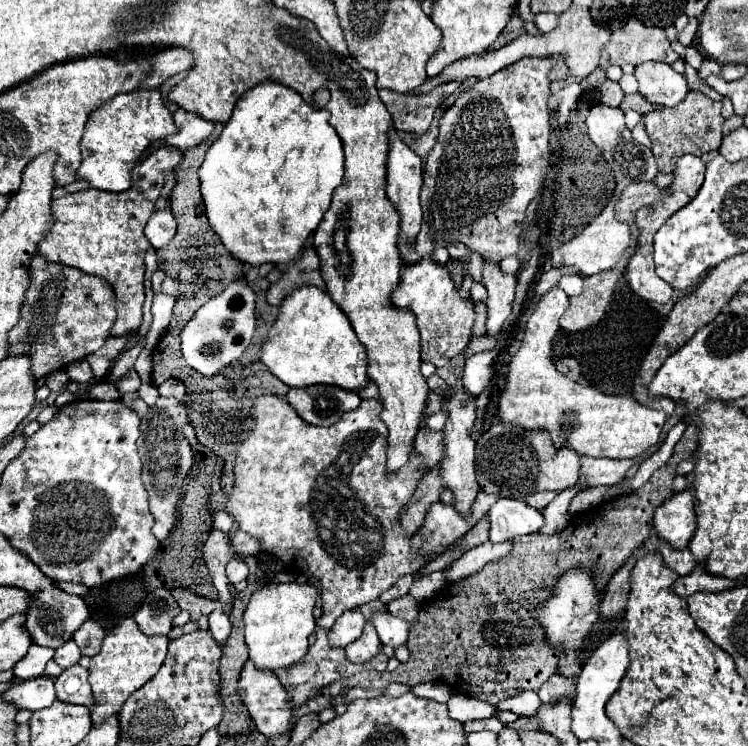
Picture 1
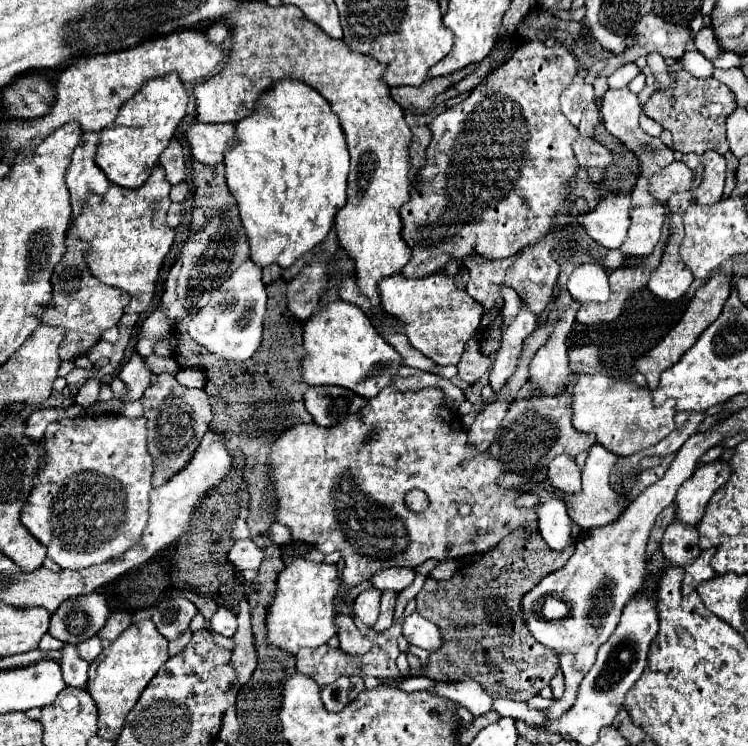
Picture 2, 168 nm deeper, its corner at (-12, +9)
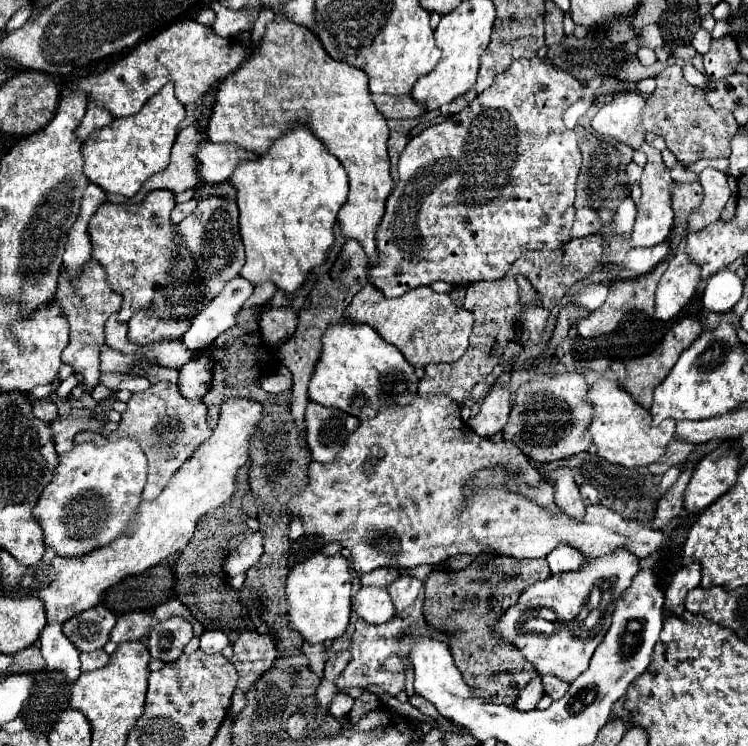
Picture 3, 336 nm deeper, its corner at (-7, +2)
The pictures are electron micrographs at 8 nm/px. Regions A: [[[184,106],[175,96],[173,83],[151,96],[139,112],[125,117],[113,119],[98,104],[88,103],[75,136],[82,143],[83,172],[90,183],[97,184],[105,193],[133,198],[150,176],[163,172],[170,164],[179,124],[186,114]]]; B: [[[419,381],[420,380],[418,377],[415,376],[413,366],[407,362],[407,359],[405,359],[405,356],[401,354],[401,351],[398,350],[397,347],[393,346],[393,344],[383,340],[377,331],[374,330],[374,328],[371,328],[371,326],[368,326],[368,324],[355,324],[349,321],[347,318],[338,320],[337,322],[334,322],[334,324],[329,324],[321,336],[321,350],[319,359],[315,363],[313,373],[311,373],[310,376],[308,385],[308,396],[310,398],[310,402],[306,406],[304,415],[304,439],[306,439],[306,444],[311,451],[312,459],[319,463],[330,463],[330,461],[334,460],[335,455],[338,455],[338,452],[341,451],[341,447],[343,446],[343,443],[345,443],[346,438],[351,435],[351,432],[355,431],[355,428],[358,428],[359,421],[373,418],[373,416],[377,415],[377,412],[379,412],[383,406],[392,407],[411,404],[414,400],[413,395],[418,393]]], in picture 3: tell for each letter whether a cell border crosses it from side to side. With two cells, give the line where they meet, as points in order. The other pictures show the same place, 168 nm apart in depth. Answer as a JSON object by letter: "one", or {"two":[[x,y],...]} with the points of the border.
{"A":{"two":[[114,119],[98,130],[82,143]]},"B":{"two":[[310,401],[336,407],[356,416],[360,420]]}}

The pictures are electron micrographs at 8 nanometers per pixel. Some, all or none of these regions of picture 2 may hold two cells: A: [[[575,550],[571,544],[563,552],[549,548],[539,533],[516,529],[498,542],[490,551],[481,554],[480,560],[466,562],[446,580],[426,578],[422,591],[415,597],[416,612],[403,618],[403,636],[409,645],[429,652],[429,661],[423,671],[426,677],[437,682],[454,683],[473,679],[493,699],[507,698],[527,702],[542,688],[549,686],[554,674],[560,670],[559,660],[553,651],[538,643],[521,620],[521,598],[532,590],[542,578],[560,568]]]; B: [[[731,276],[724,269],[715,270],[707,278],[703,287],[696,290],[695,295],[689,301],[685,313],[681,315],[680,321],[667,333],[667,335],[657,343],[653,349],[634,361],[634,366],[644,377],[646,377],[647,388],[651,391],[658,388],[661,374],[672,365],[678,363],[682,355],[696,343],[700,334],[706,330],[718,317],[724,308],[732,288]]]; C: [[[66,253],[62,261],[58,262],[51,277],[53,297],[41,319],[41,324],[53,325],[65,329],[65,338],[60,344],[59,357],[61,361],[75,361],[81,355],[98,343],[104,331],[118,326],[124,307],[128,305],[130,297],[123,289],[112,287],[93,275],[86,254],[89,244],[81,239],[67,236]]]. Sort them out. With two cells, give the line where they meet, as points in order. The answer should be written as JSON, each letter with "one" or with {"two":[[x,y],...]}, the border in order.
{"A":{"two":[[416,612],[433,622],[442,633],[442,646],[436,651],[429,652]]},"B":"one","C":"one"}

